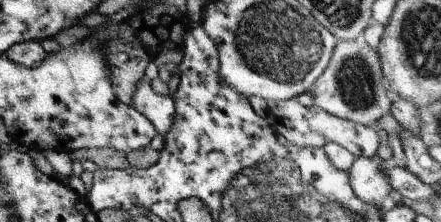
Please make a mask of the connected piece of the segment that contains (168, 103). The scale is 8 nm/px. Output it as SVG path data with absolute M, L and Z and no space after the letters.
M145 77L135 83L130 105L149 120L159 136L163 136L170 129L174 112L172 98L170 95L164 96L153 92Z

